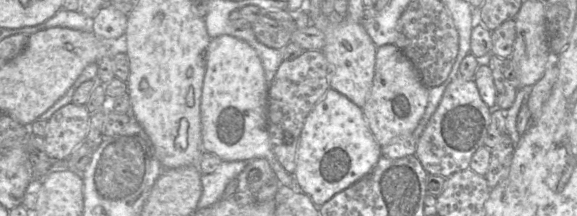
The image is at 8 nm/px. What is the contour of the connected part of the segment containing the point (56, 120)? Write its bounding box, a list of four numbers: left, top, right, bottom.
[44,102,91,162]

